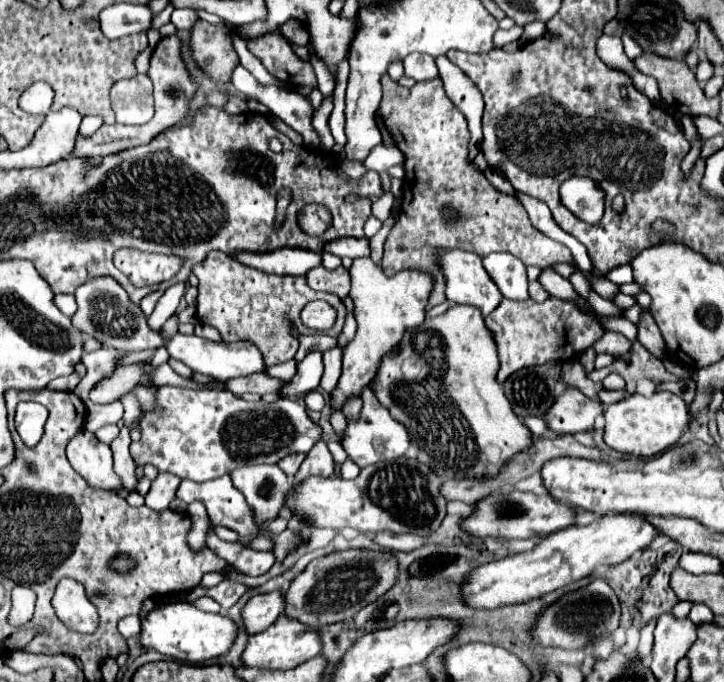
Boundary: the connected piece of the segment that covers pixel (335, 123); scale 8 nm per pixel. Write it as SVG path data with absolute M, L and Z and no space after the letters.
M347 61L339 67L339 85L335 89L335 111L331 113L331 119L329 119L329 127L331 127L331 135L335 139L337 145L345 145L347 139L345 139L345 115L343 115L343 109L345 109L345 103L343 103L343 97L345 97L345 81L347 81Z

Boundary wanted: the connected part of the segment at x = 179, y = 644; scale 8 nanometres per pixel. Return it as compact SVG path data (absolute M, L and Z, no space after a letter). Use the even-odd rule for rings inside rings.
M189 601L159 603L141 623L139 643L147 649L155 649L163 655L169 655L179 661L199 663L211 657L225 655L235 639L235 625L229 617L219 613L205 613ZM201 657L201 659L199 659Z

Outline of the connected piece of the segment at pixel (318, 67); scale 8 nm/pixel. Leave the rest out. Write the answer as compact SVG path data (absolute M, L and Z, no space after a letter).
M311 51L311 63L313 63L313 71L317 75L317 87L321 89L323 95L331 95L333 93L333 79L331 75L327 75L327 67L323 67L323 63L319 63L319 59L315 59L315 53Z

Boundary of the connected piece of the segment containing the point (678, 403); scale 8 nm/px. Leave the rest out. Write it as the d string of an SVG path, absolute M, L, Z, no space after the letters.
M655 391L651 397L633 393L623 401L609 405L605 411L605 421L603 439L611 449L647 459L663 453L679 441L683 427L689 423L689 409L681 397L667 391Z

